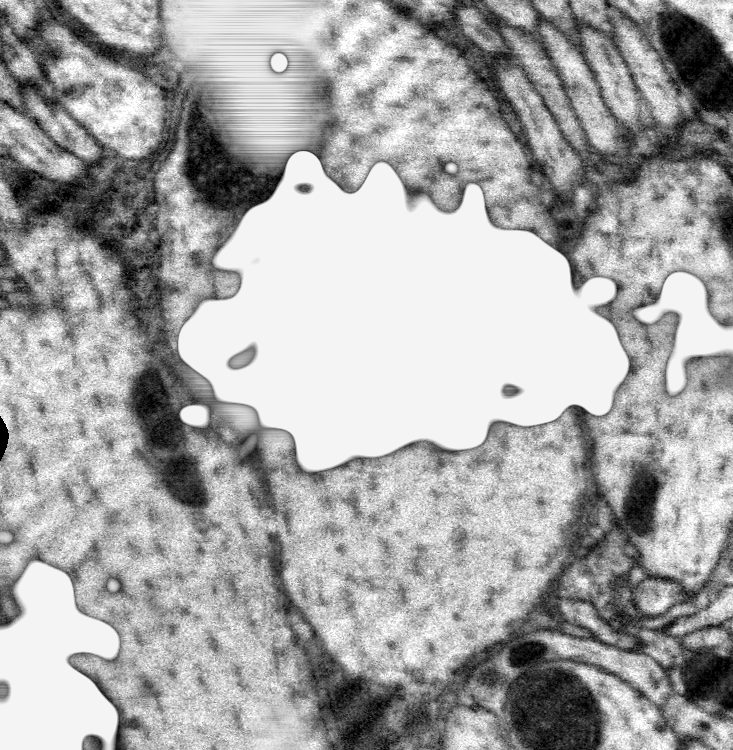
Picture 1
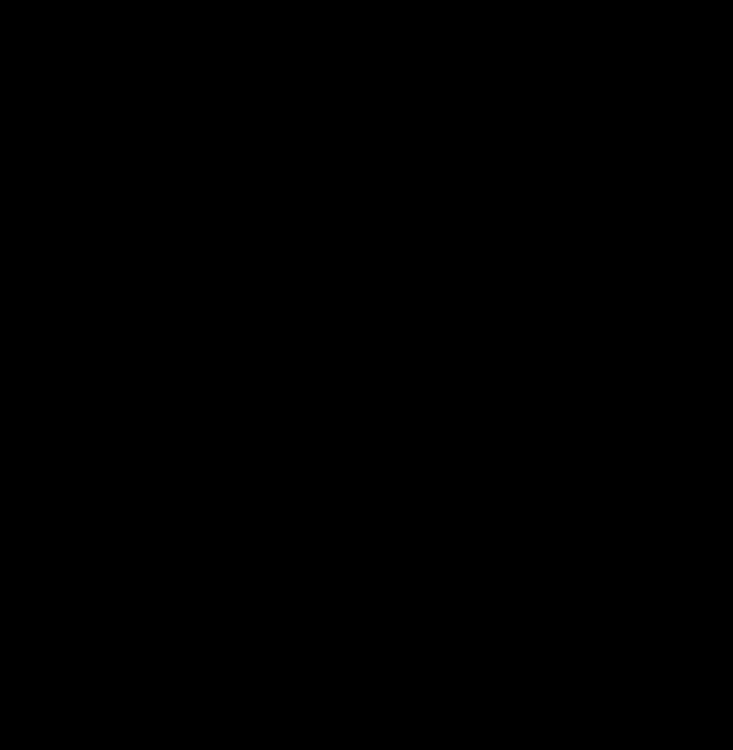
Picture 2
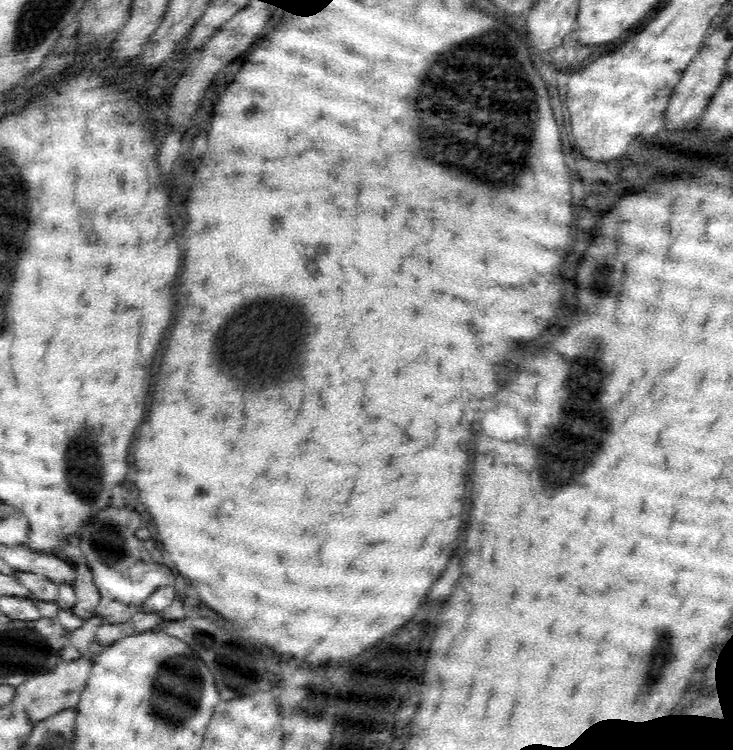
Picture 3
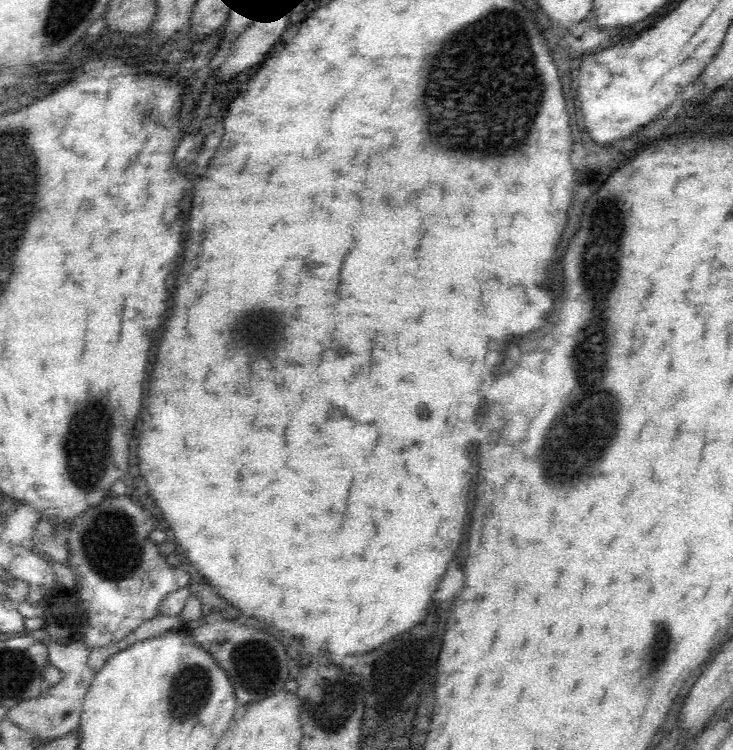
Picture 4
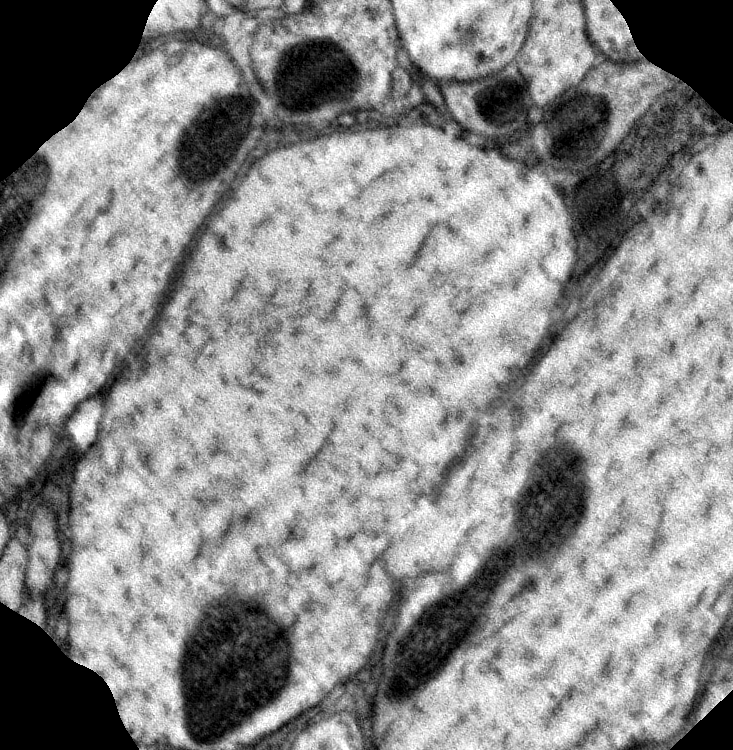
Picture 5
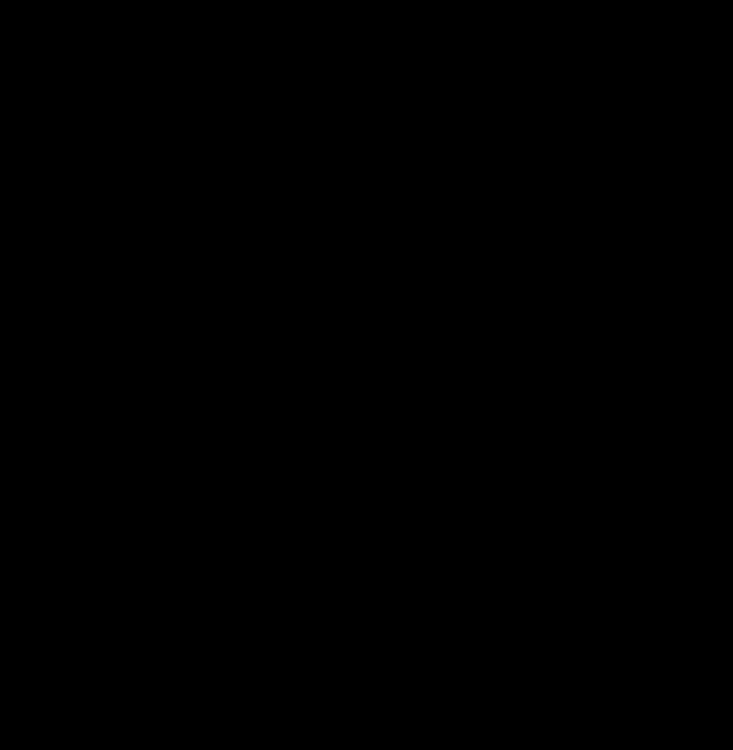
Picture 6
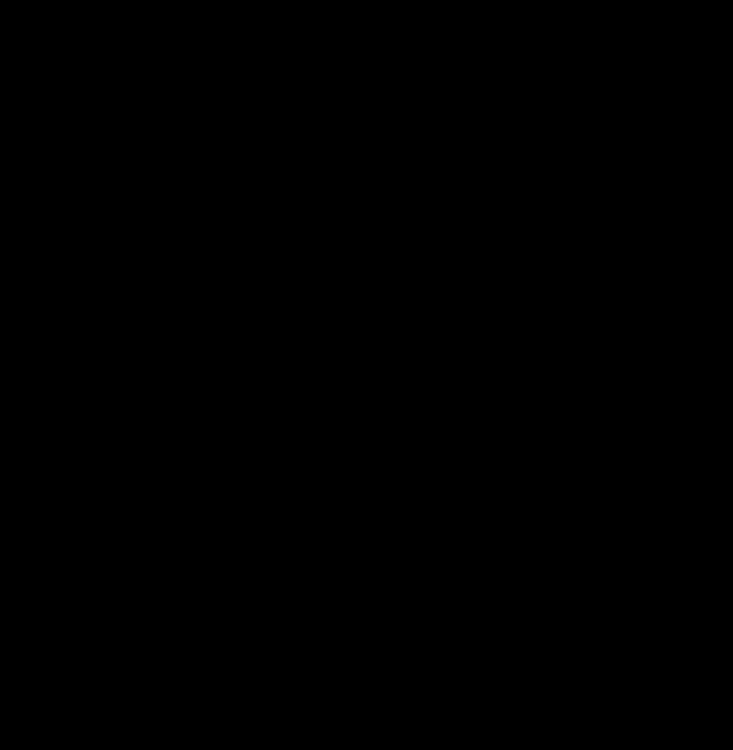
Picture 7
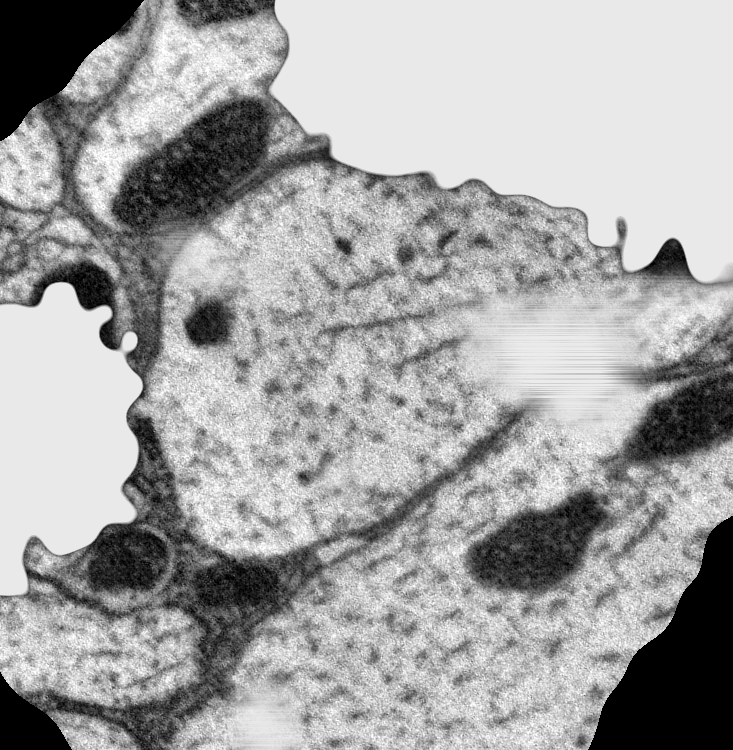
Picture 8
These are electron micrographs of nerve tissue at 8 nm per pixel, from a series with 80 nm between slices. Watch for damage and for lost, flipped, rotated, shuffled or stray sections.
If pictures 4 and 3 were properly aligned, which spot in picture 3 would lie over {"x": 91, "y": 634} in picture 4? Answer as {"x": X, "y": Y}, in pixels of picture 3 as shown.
{"x": 94, "y": 617}

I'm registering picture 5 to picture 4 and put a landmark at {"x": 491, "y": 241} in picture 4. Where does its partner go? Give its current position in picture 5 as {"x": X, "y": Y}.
{"x": 354, "y": 558}

